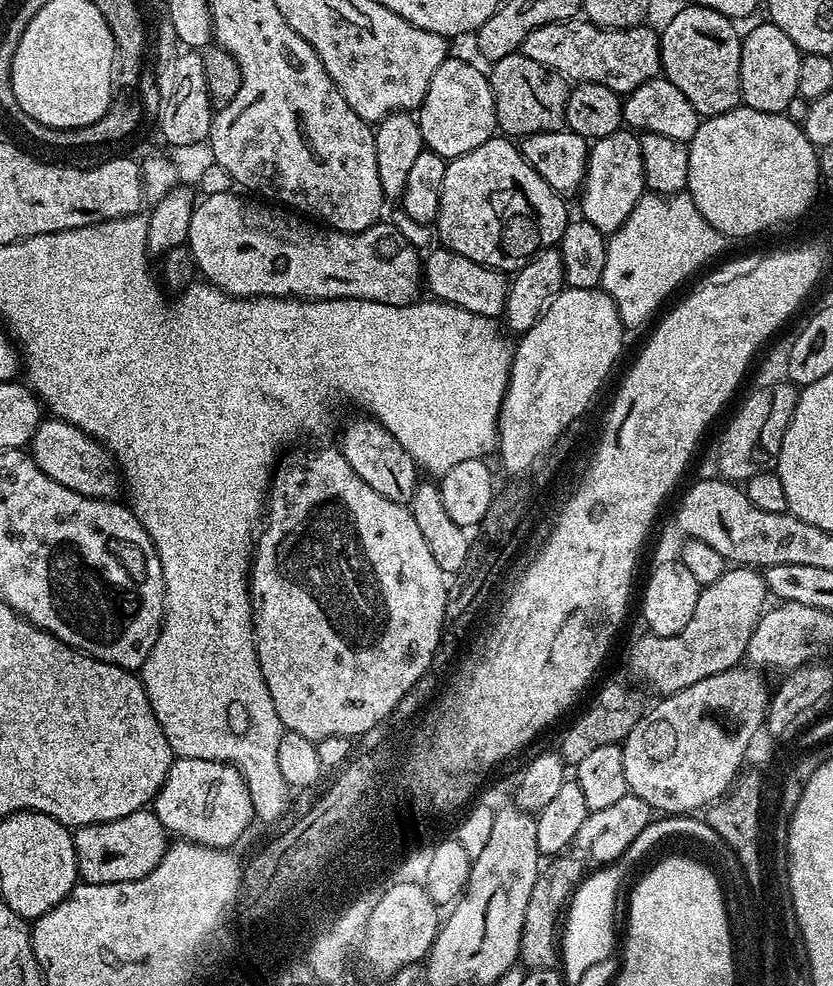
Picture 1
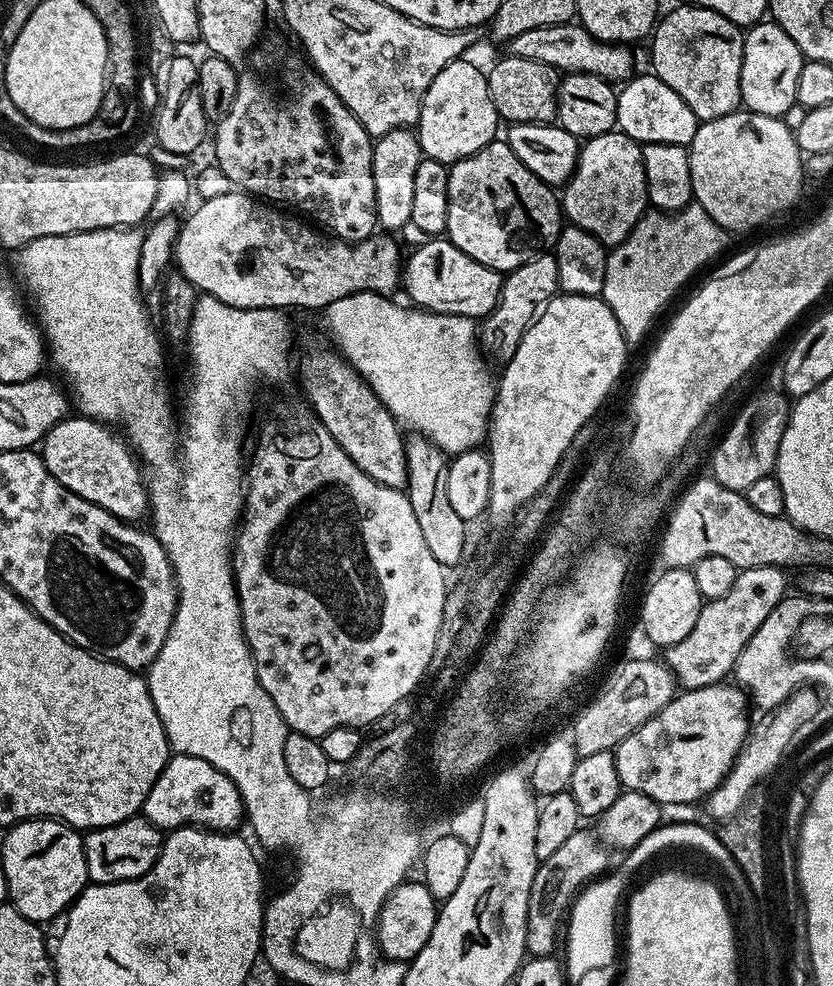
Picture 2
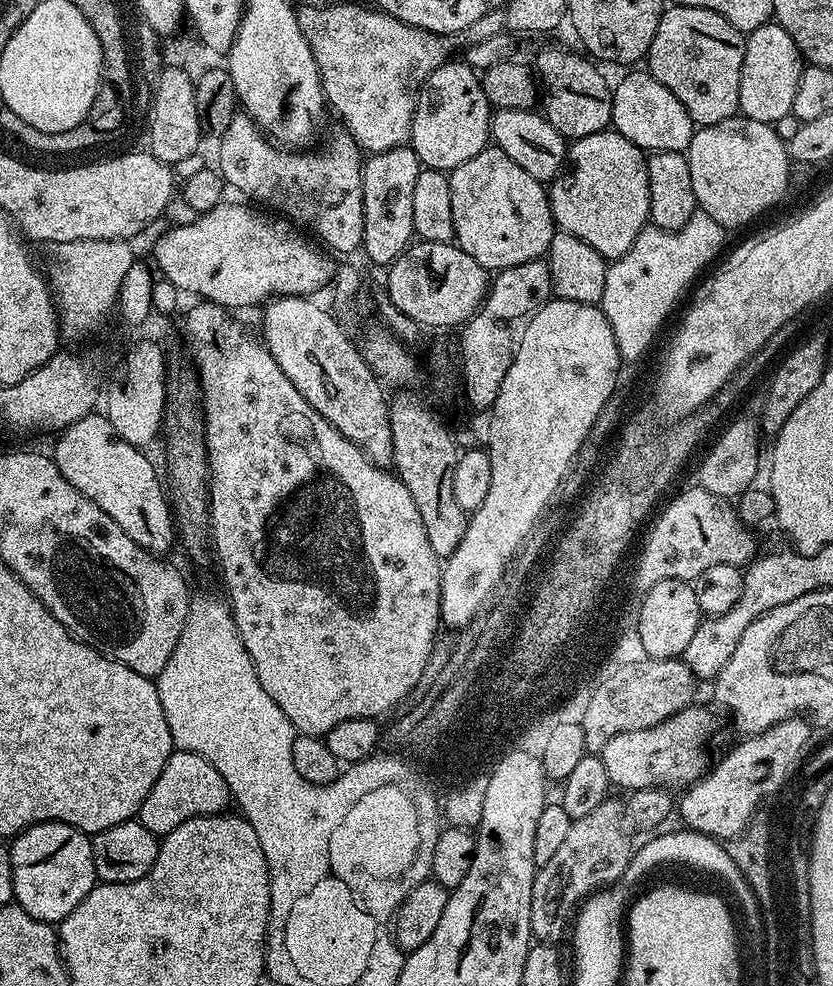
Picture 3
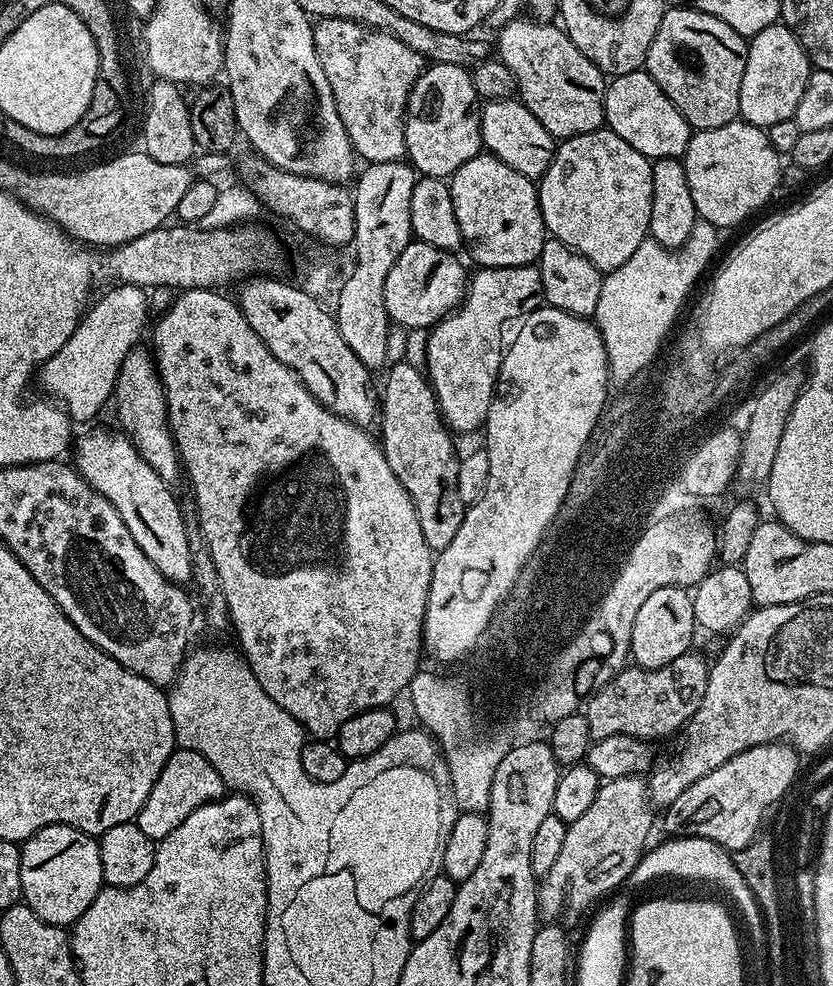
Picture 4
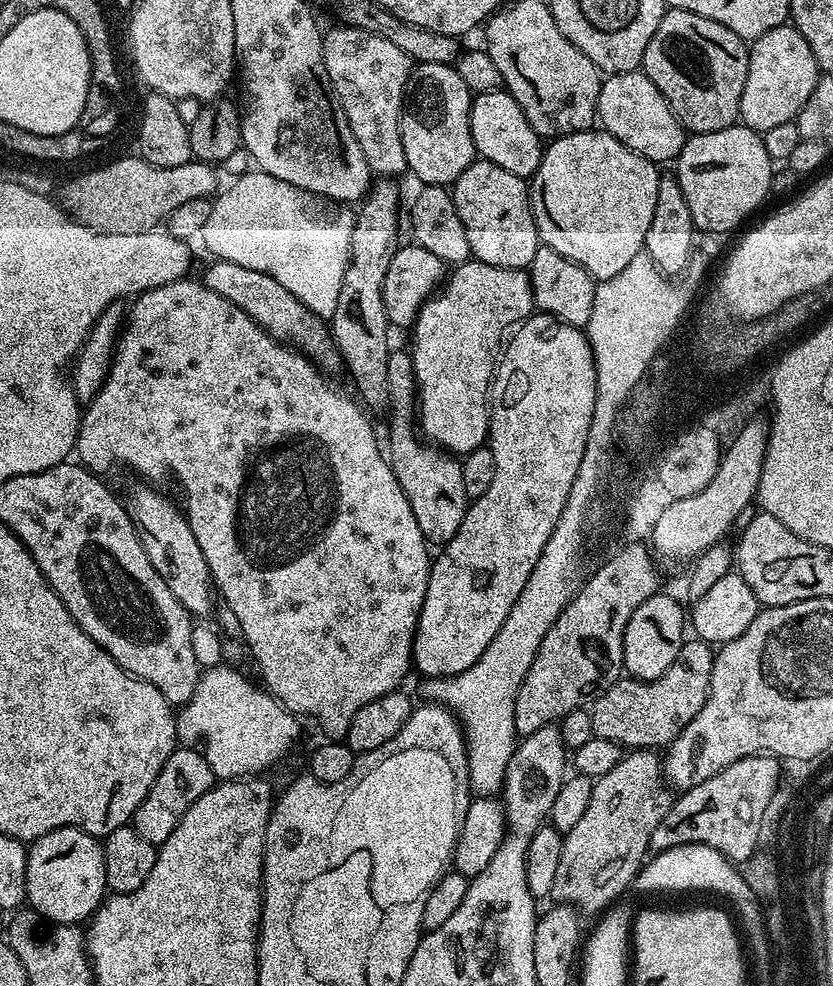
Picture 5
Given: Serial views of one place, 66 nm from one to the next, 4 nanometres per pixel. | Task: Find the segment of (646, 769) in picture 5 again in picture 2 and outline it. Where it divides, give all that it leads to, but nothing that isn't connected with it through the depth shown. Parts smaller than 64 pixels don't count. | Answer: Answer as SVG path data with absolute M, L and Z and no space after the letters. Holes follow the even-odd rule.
M577 830L570 834L570 839L558 849L550 858L539 861L534 874L534 886L530 886L530 906L526 910L526 952L529 957L552 956L555 953L556 943L561 943L562 929L566 924L566 917L572 907L573 900L592 883L593 880L605 875L609 871L609 849L602 843L595 831L584 832Z

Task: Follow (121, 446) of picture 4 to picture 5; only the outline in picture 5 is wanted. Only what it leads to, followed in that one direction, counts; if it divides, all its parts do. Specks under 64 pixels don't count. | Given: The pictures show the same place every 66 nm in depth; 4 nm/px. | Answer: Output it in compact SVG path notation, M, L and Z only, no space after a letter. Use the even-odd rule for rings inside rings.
M144 486L148 488L136 488L129 494L128 500L126 496L126 507L128 516L132 519L132 523L136 525L136 533L142 542L142 546L146 550L146 554L150 558L150 562L154 566L154 570L158 570L158 574L166 582L166 586L170 586L170 594L174 594L174 598L178 598L178 602L182 602L182 606L193 617L199 618L204 616L208 611L213 611L212 596L214 600L214 585L212 582L212 572L208 568L206 558L202 554L202 546L198 546L198 538L194 538L194 530L190 530L188 525L188 517L172 500L167 500L160 492L155 492L155 487Z

